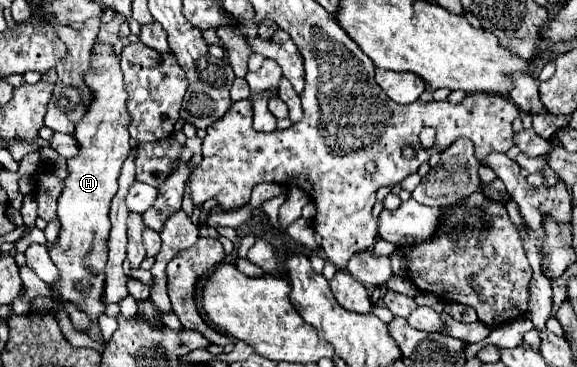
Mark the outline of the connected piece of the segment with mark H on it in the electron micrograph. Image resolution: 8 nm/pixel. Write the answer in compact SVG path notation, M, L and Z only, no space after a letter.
M92 45L90 69L84 73L84 83L92 89L92 105L88 105L84 119L76 123L76 131L72 133L78 145L78 155L68 159L68 177L62 181L64 189L58 199L60 233L50 247L50 259L58 267L60 277L56 283L50 283L50 289L54 299L74 303L94 321L94 327L86 329L86 335L98 341L102 337L98 317L104 315L106 309L106 305L100 303L100 295L104 295L104 263L108 257L108 211L110 201L118 191L122 163L128 159L132 147L128 135L130 115L126 109L128 93L124 89L120 55L114 53L112 45Z

